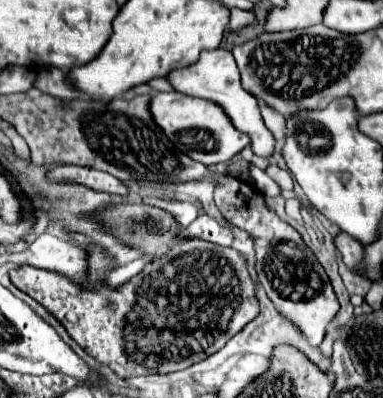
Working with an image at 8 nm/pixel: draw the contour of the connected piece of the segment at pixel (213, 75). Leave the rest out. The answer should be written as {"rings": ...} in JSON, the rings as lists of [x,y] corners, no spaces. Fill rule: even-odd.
{"rings":[[[223,48],[205,50],[205,52],[201,52],[201,58],[195,64],[189,64],[185,68],[177,68],[177,70],[169,72],[167,80],[171,82],[171,86],[177,92],[183,92],[183,94],[189,94],[189,96],[197,96],[197,98],[205,98],[205,100],[217,102],[229,114],[229,118],[233,120],[233,126],[251,136],[251,148],[253,148],[253,152],[259,154],[259,156],[265,156],[265,158],[271,156],[273,146],[275,146],[275,138],[265,128],[265,124],[261,120],[257,100],[249,92],[245,92],[241,88],[237,64],[235,64],[235,60],[233,60],[233,56],[231,56],[229,50],[223,50]]]}

